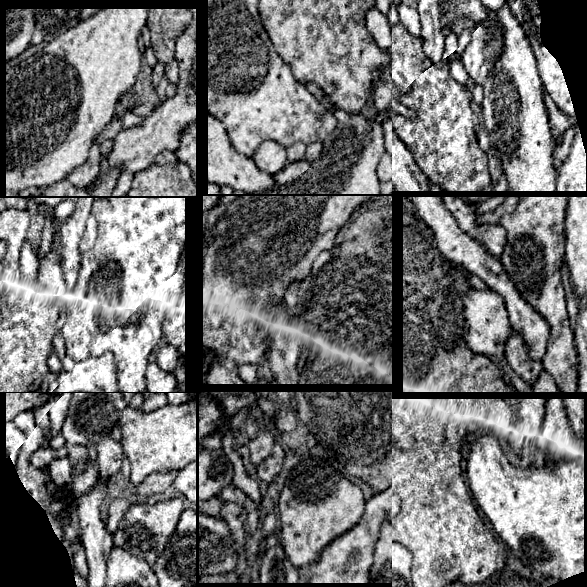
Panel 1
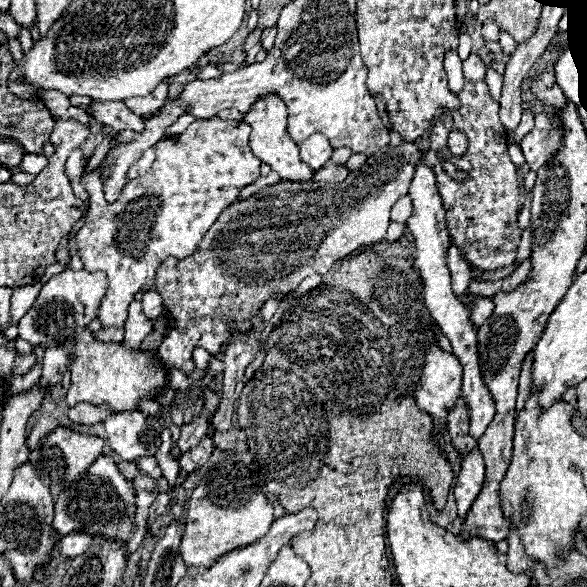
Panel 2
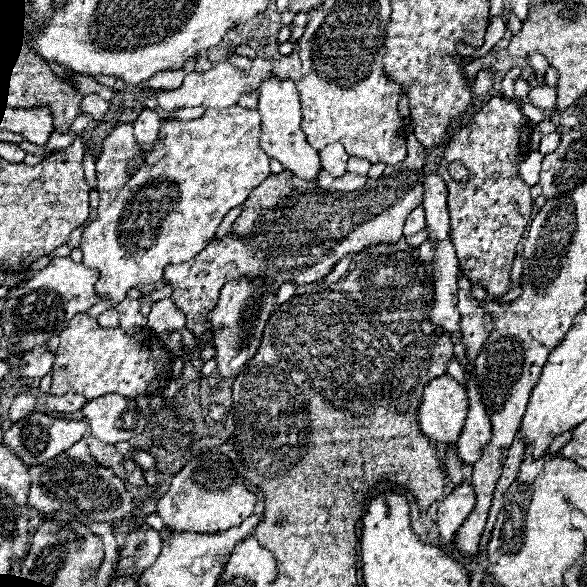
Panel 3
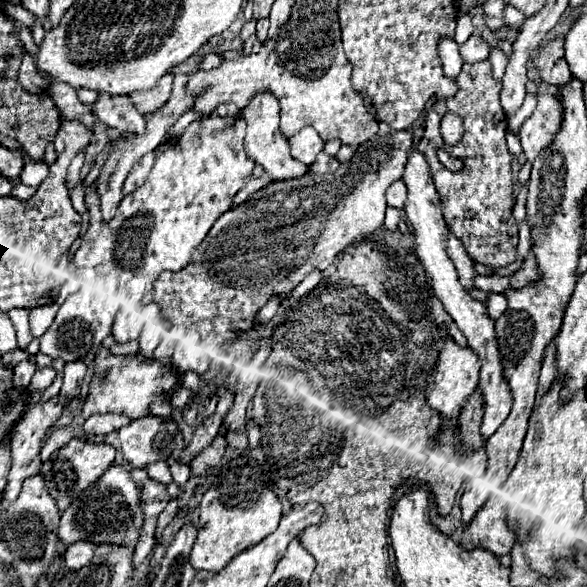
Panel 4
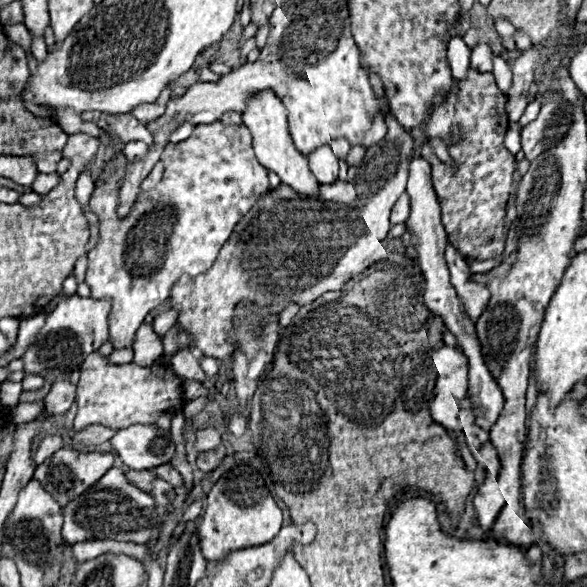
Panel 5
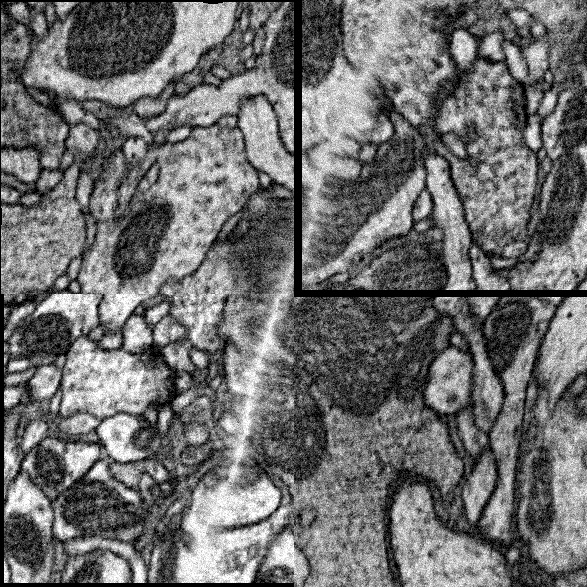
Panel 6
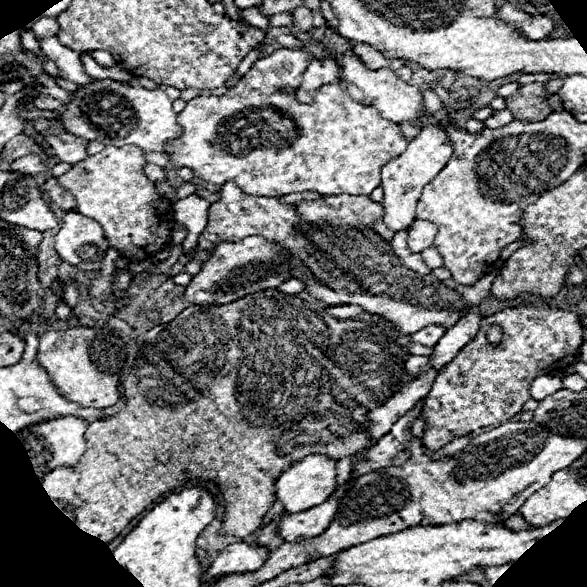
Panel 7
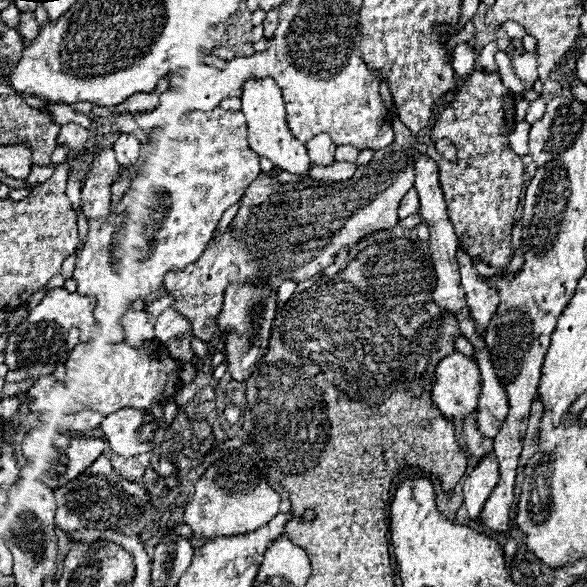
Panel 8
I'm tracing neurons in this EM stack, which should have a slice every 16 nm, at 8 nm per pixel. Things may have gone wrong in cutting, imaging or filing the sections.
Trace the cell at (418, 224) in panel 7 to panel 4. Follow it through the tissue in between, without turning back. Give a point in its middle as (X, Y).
(306, 145)

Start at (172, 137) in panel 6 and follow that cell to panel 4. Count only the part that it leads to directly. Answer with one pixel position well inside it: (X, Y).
(188, 119)

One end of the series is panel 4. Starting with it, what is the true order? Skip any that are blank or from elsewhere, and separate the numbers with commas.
4, 2, 1, 5, 6, 8, 3, 7

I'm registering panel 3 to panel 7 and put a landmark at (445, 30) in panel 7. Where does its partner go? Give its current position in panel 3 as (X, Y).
(198, 5)

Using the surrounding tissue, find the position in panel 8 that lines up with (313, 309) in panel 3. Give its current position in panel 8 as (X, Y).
(318, 301)

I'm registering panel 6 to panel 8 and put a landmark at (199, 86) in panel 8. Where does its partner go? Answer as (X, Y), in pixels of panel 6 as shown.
(201, 104)

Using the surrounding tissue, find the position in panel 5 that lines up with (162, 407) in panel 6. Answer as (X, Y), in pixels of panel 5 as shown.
(175, 415)

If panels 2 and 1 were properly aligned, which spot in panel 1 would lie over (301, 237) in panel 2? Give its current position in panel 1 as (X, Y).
(296, 225)

